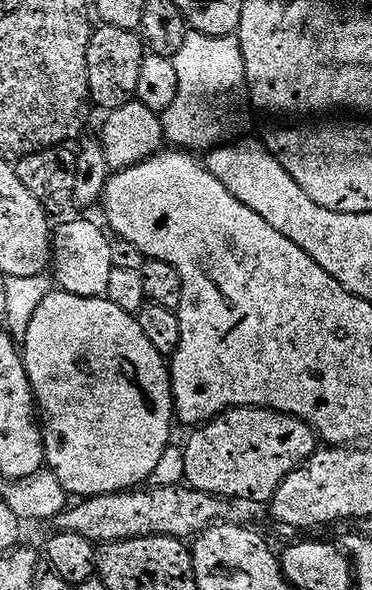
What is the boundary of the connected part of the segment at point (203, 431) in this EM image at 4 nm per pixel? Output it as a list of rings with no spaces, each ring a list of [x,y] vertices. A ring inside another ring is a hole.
[[[231,408],[198,427],[185,444],[185,476],[194,492],[205,492],[229,500],[250,500],[253,504],[268,505],[282,482],[318,451],[319,440],[313,427],[286,412],[272,412],[270,408]]]

